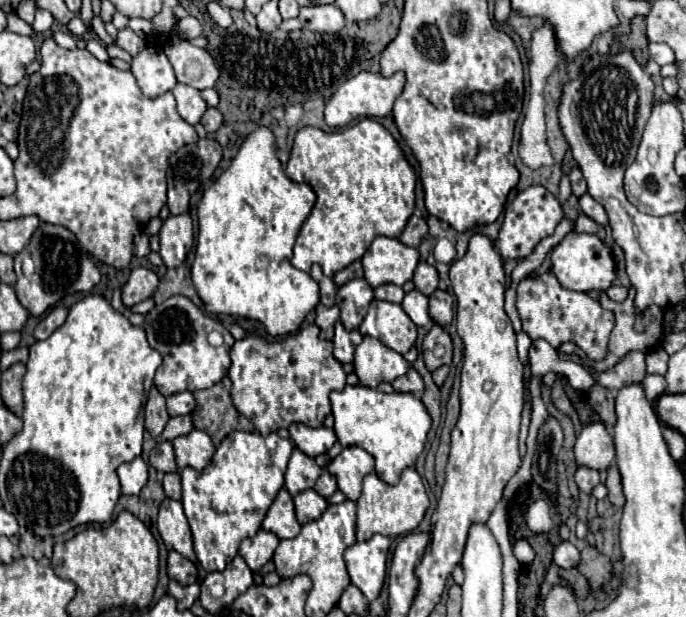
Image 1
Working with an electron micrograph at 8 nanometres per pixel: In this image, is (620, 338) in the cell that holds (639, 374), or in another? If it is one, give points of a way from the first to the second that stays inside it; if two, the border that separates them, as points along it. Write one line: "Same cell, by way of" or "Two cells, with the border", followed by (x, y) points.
Two cells, with the border (586, 368), (592, 368), (597, 372), (608, 372), (631, 352), (643, 352), (646, 355)

